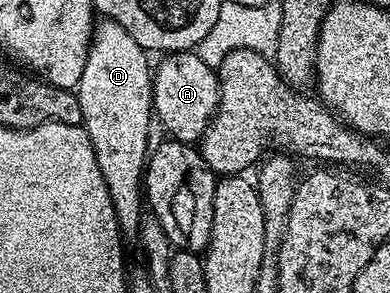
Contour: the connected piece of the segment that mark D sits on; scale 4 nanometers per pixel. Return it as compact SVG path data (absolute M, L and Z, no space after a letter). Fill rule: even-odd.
M103 19L97 25L96 31L90 41L90 49L88 50L88 62L84 62L84 74L80 74L80 82L76 89L76 95L80 102L80 114L82 115L81 127L86 129L88 138L92 142L92 150L96 154L96 162L100 166L100 174L104 174L104 182L108 186L108 194L112 200L112 210L115 211L116 222L118 229L123 234L137 233L138 229L142 227L144 219L144 173L146 170L146 162L148 159L148 149L150 144L150 120L152 124L152 109L154 106L154 78L152 75L152 60L145 48L140 46L140 42L136 42L136 38L132 38L132 34L128 34L128 30L124 30L124 26L120 26L120 22L115 20Z

